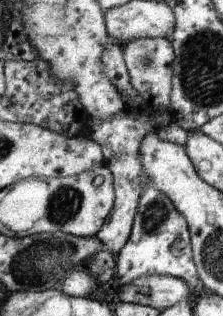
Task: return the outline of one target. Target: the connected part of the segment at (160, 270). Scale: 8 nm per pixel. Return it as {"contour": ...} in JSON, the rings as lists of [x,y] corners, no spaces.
{"contour":[[[153,185],[143,189],[139,203],[139,213],[135,218],[131,240],[117,255],[116,278],[122,285],[126,285],[144,276],[168,275],[184,280],[193,291],[200,282],[200,276],[195,263],[187,218],[176,208],[167,194],[160,192]]]}

